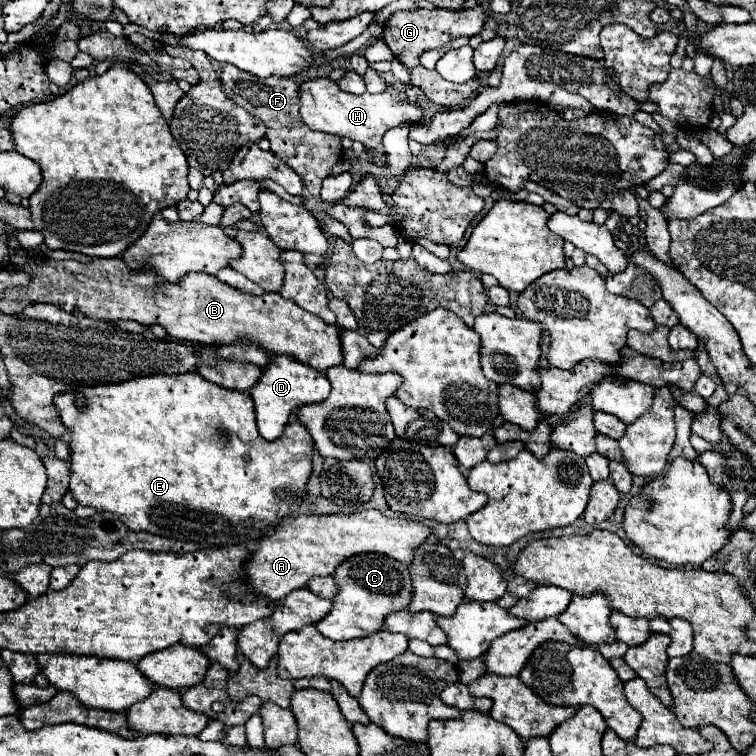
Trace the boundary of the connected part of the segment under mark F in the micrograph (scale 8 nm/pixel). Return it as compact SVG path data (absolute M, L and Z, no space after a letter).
M225 64L221 68L221 86L229 100L245 108L247 112L261 118L267 126L267 138L271 142L271 152L287 162L301 178L311 196L319 196L323 178L329 176L331 168L341 160L341 140L337 136L329 136L323 132L311 130L299 116L299 84L295 80L281 80L281 76L257 78L249 72L235 68L233 64Z

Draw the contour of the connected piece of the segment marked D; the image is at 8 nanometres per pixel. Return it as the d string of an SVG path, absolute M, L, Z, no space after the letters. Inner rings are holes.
M275 356L263 370L261 380L249 390L249 394L255 402L259 434L265 440L277 440L283 434L283 428L285 428L293 408L297 408L301 404L323 402L329 396L329 392L331 392L331 384L323 372L317 372L315 368L301 364L289 356Z

